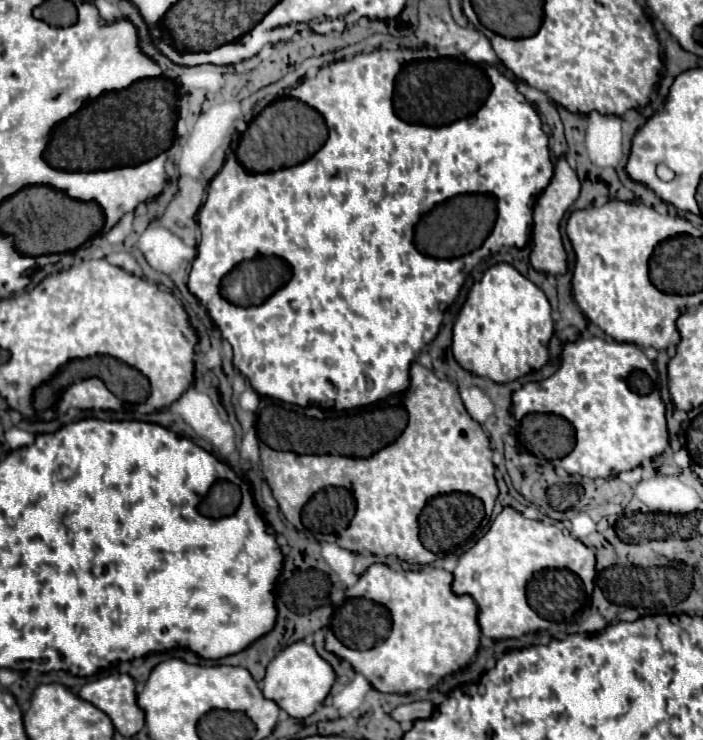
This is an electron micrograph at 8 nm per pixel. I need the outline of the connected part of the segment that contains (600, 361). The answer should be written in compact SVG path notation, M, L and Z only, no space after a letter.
M581 338L565 344L559 370L543 382L529 382L517 390L513 394L513 412L517 422L531 412L547 412L559 414L575 426L577 446L565 458L555 460L567 474L615 476L633 470L645 458L663 454L669 446L657 370L635 344L603 338Z

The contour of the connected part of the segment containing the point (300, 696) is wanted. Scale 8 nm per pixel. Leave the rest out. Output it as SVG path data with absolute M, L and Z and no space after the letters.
M295 642L269 662L267 674L263 680L263 696L277 702L279 708L285 710L289 716L301 720L311 716L315 708L327 698L335 678L337 676L333 666L317 654L315 646L307 642Z

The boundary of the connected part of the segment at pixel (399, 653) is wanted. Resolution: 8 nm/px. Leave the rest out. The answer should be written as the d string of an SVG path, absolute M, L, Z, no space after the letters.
M373 564L359 582L347 590L345 604L337 608L331 630L327 632L327 650L347 660L361 672L379 692L407 694L415 690L429 690L447 674L465 668L479 650L481 630L477 624L479 608L475 600L465 594L459 596L451 590L453 574L443 568L421 568L417 572L397 572L385 564Z

